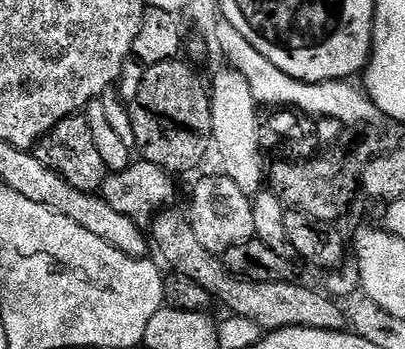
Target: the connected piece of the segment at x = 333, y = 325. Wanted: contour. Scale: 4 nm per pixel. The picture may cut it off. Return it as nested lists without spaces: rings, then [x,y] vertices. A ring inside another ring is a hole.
[[[177,207],[161,210],[151,222],[151,241],[161,252],[168,268],[175,273],[188,275],[195,279],[199,287],[203,287],[218,302],[229,308],[230,314],[251,319],[251,323],[259,323],[262,331],[275,329],[318,329],[319,331],[342,332],[347,325],[347,313],[336,305],[338,302],[324,292],[316,293],[302,283],[259,283],[258,281],[243,281],[240,277],[227,271],[224,260],[218,254],[207,251],[203,243],[199,243],[195,231],[191,227],[188,216],[181,213]],[[153,229],[153,233],[152,233]],[[333,301],[334,302],[333,302]]]

